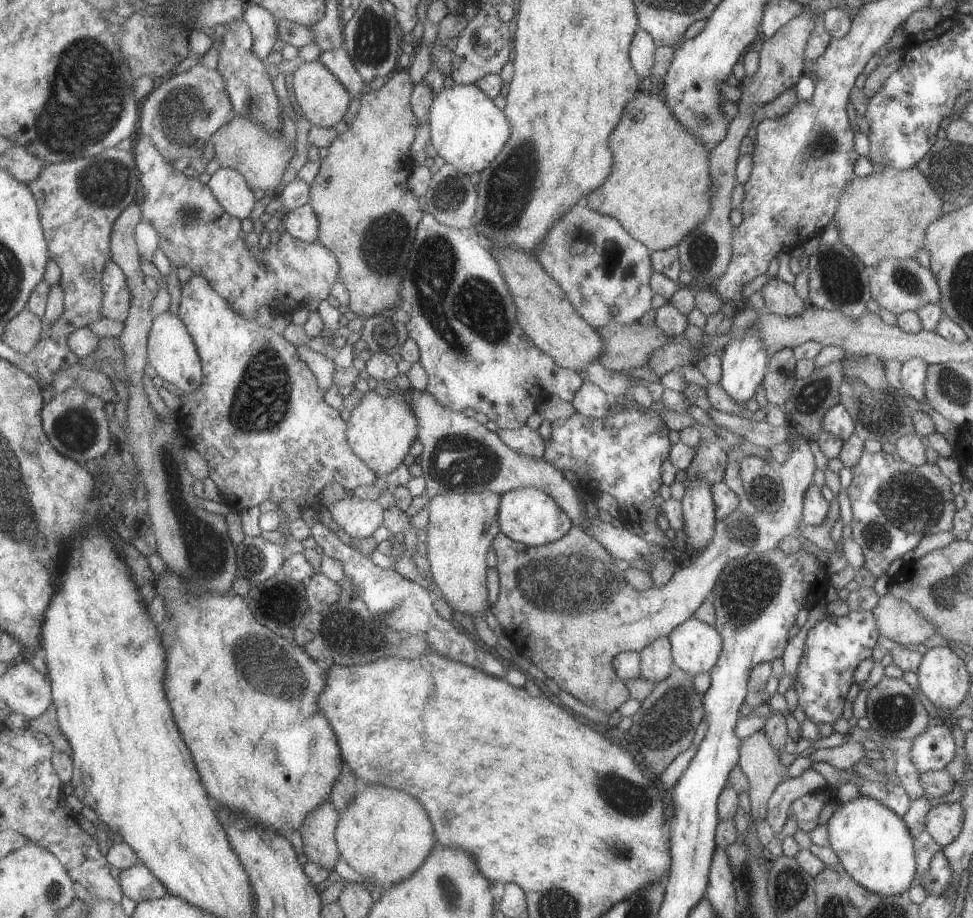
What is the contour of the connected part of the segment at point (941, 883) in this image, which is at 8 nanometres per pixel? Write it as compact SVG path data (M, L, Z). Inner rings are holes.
M939 850L933 854L926 872L920 875L915 874L912 884L920 886L926 896L941 896L949 888L951 880L953 880L951 866L942 854L942 850Z

